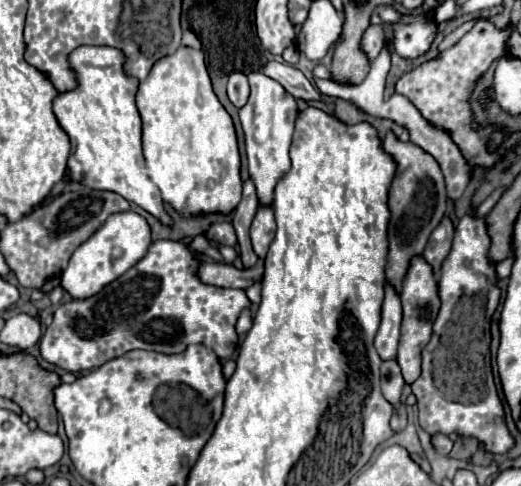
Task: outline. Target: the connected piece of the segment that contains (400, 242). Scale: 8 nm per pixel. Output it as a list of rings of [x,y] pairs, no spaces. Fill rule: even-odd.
[[[387,133],[387,137],[383,139],[383,149],[387,155],[393,157],[397,165],[397,173],[389,189],[391,221],[389,221],[389,255],[385,267],[385,281],[397,293],[401,293],[401,283],[409,271],[411,261],[417,255],[423,255],[431,231],[441,223],[445,215],[447,195],[445,195],[445,181],[439,163],[421,147],[413,145],[411,141],[403,143],[393,133]]]

